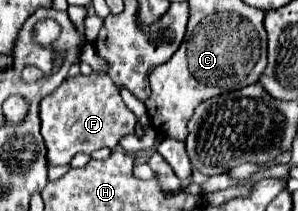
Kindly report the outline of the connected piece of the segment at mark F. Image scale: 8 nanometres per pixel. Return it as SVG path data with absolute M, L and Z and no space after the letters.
M104 73L66 77L60 89L40 101L40 121L50 165L68 165L76 153L92 153L100 147L114 149L120 137L136 127L134 113L124 105L118 87Z

